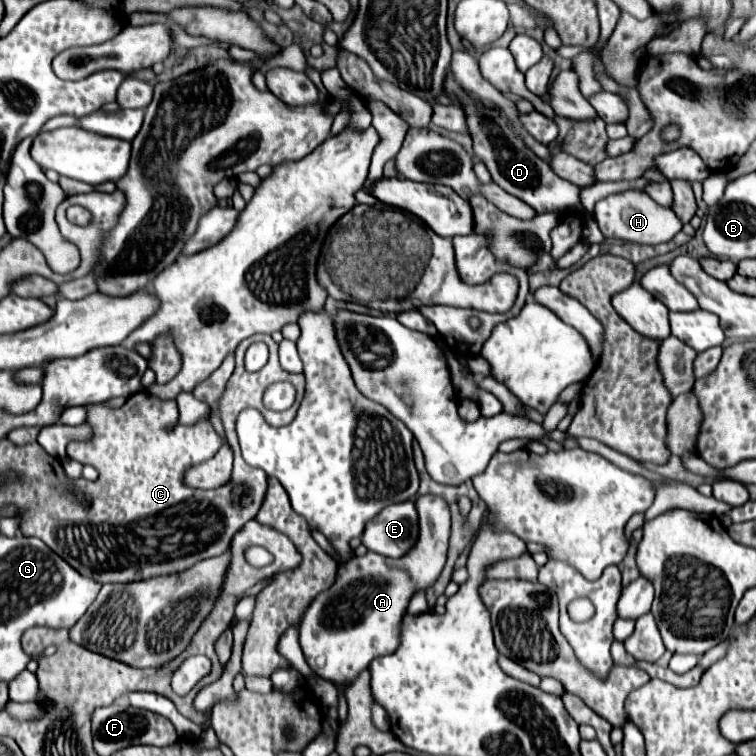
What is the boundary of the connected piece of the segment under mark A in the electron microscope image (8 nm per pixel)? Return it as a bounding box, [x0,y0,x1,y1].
[299,495,451,687]

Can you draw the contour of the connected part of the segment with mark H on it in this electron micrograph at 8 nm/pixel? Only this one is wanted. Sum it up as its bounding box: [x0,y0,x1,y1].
[595,191,683,245]

